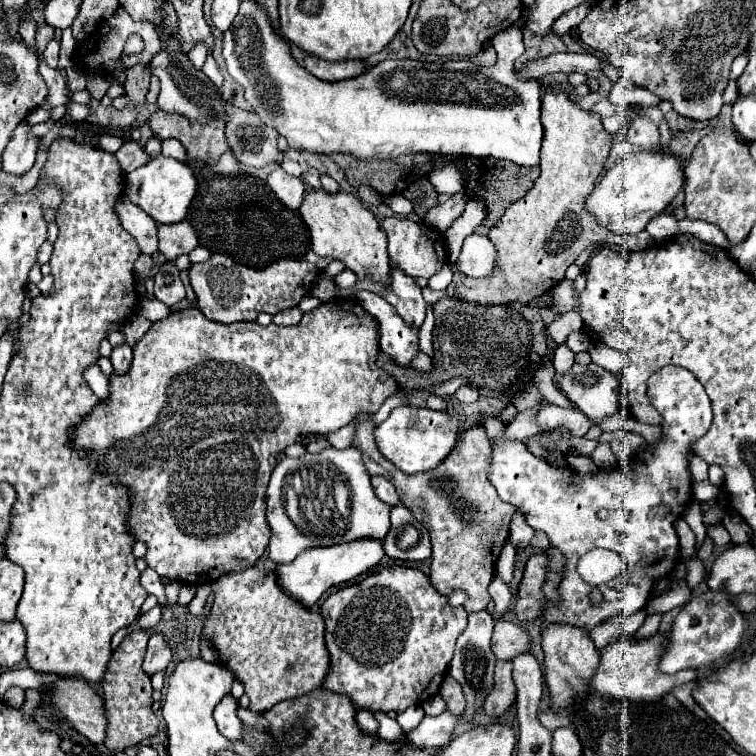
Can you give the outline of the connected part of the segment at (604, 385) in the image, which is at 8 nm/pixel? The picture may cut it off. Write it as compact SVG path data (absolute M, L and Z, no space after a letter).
M575 363L565 375L559 377L557 387L591 421L601 421L613 415L619 407L617 391L611 387L611 373L605 373L605 369L595 363Z

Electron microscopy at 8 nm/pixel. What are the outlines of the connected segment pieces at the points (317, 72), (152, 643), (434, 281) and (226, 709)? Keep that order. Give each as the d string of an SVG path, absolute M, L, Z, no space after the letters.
M309 55L301 61L301 65L315 75L317 79L323 81L343 81L343 79L351 79L357 75L363 75L367 71L365 63L359 59L349 59L349 61L327 61L315 55Z
M153 633L149 637L147 653L145 653L145 659L143 659L145 673L153 675L153 673L165 669L169 665L169 661L171 661L171 649L167 647L165 637L161 633Z
M445 263L445 265L441 267L441 271L437 271L437 273L429 279L429 287L441 291L441 289L447 289L447 287L451 285L451 281L453 281L453 271L451 271L451 265Z
M225 695L215 709L217 729L229 741L243 741L243 723L237 717L237 701L231 695Z

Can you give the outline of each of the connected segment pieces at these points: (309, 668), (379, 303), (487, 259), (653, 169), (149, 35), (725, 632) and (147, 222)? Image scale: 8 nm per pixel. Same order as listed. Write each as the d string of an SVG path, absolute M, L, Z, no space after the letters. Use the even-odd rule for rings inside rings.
M249 567L247 571L219 577L211 585L215 593L215 603L203 627L203 635L219 651L221 663L245 685L245 693L251 701L249 711L255 713L265 713L279 701L295 699L313 689L319 689L329 671L329 651L323 641L323 617L285 595L275 579L277 577L273 571L263 571L259 567Z
M361 291L357 299L361 301L361 305L365 305L365 311L373 313L379 323L381 351L397 365L409 367L419 353L419 329L407 325L401 315L397 315L393 305L389 305L383 297L377 297L375 293Z
M471 233L461 249L461 255L457 259L457 269L465 273L467 277L487 277L497 263L497 249L491 243L489 235Z
M633 151L631 155L619 159L609 171L601 175L593 191L585 199L585 211L595 215L597 223L619 235L641 233L645 225L659 215L679 193L683 183L681 159L667 153L645 153Z
M119 5L119 7L113 11L113 15L107 17L105 21L101 21L99 27L95 29L95 33L91 33L91 35L87 37L87 41L77 47L75 55L77 55L79 59L83 59L85 69L111 73L111 71L115 71L119 65L121 65L123 69L129 69L129 67L137 65L137 63L149 65L151 59L161 51L159 39L161 39L161 37L159 37L157 29L155 29L155 25L153 25L151 21L133 21L133 19L129 17L127 9L125 9L123 5ZM131 33L139 33L139 35L143 37L143 41L145 41L145 47L143 47L143 51L141 51L139 55L125 55L125 53L123 53L125 41L127 41L127 37L129 37Z
M705 591L691 599L673 621L669 635L669 647L661 657L659 669L663 673L677 673L681 669L705 669L725 661L741 643L741 637L747 629L745 617L729 601L729 593Z
M129 199L117 201L115 211L119 223L127 233L135 237L141 251L145 255L153 255L157 251L157 223L153 223L153 219L143 209L133 205Z

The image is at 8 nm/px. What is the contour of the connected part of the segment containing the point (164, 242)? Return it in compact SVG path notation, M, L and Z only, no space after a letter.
M187 221L173 225L159 225L159 251L171 261L179 255L187 255L197 247L197 235Z

